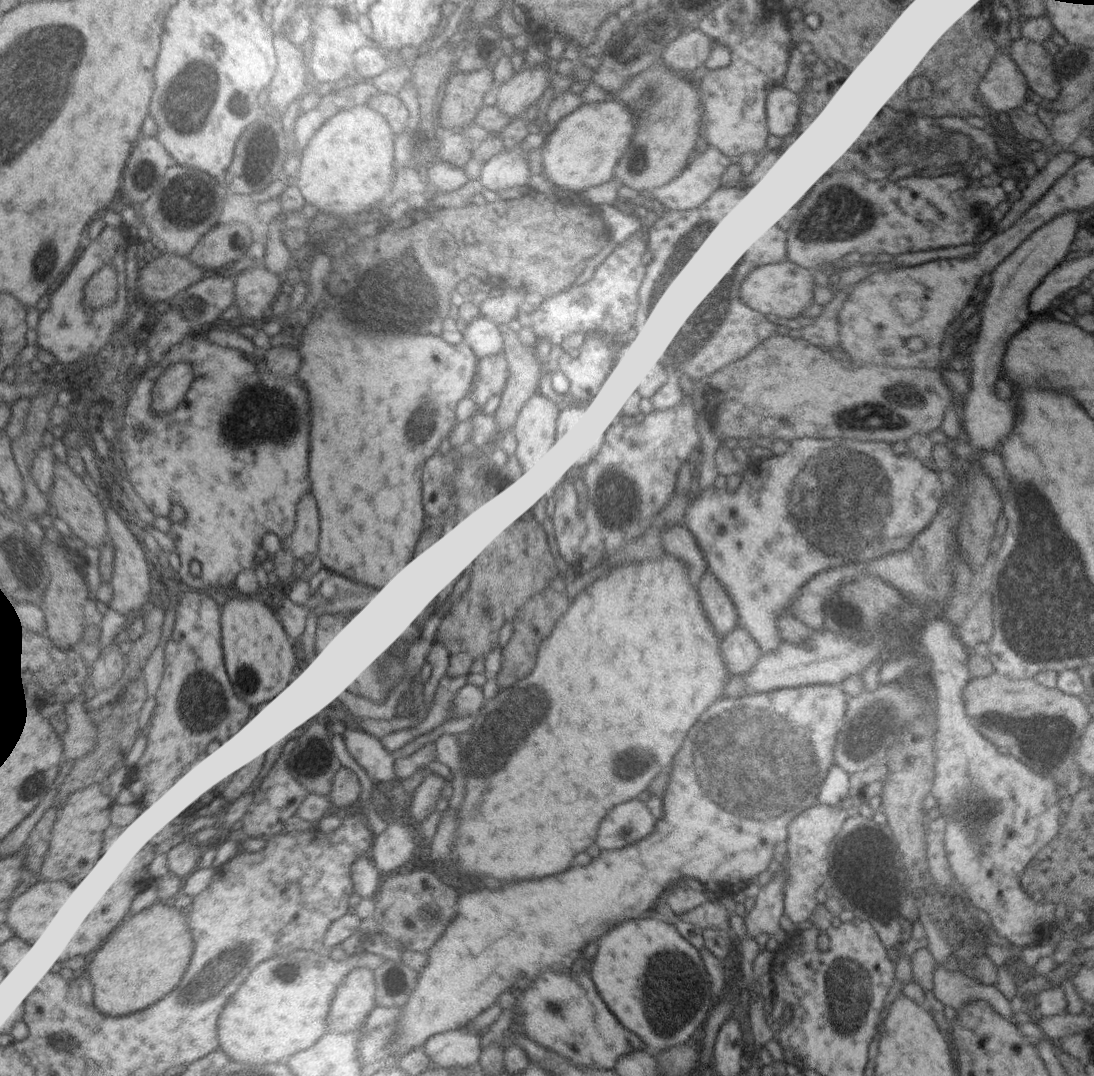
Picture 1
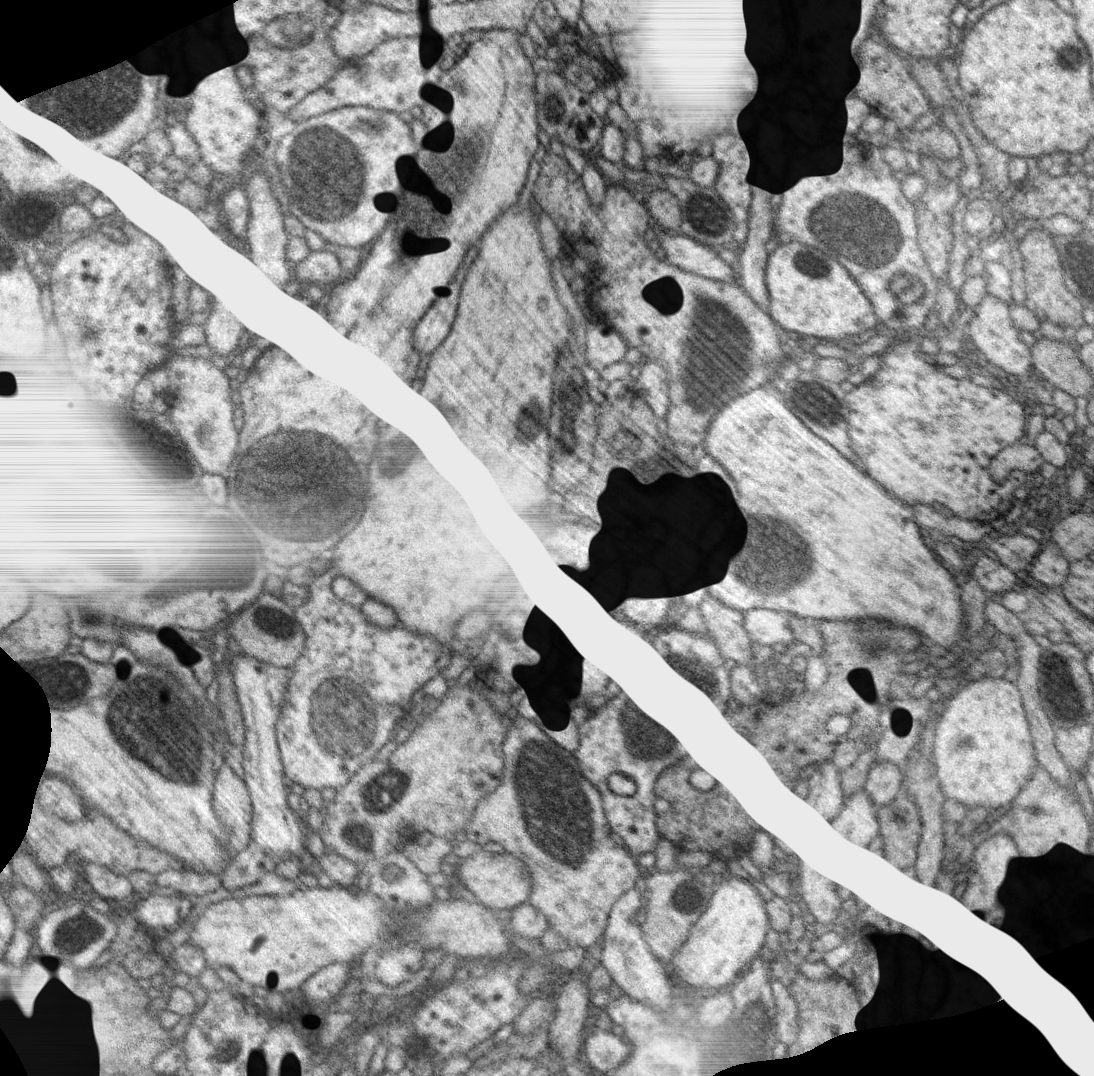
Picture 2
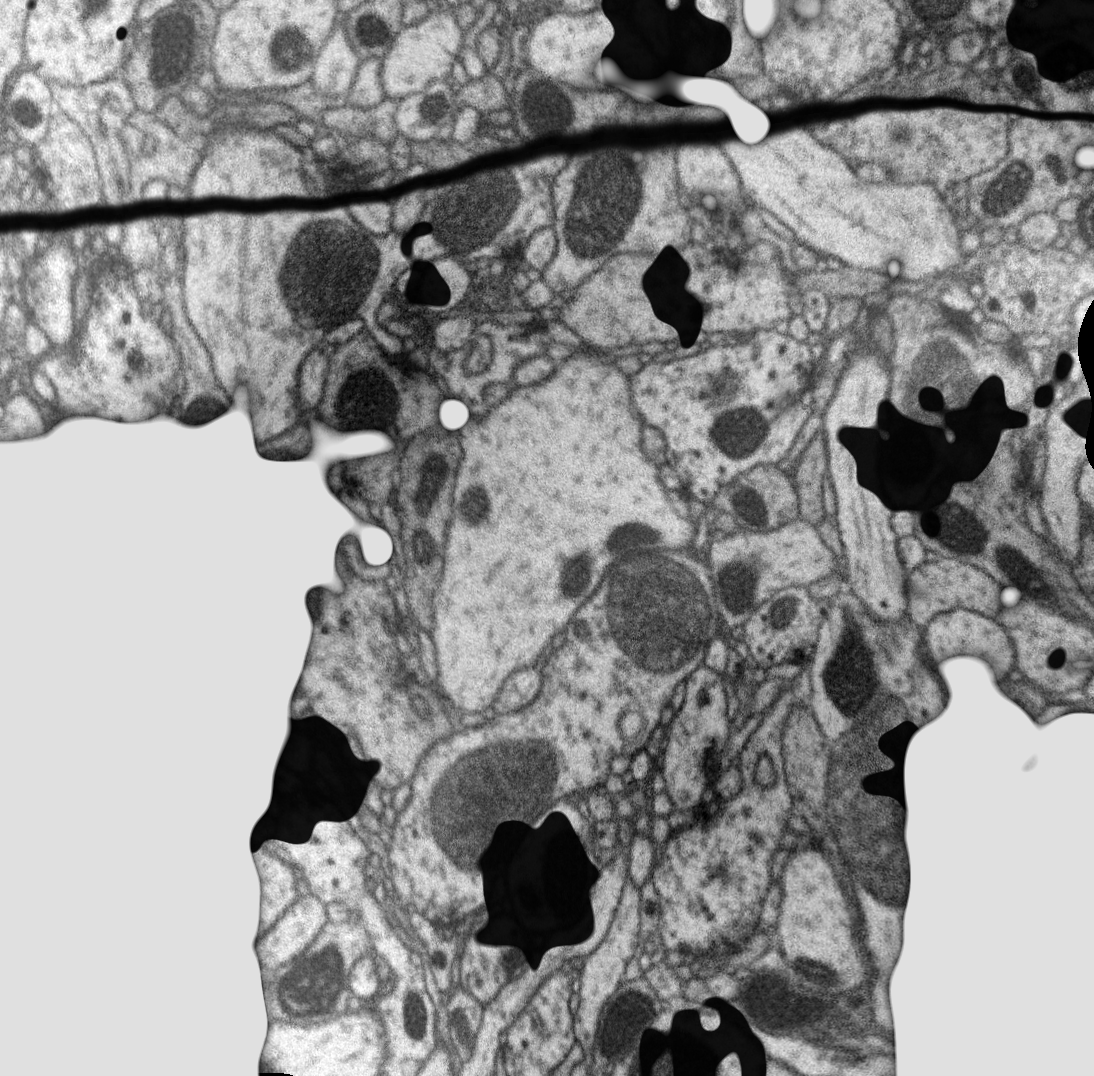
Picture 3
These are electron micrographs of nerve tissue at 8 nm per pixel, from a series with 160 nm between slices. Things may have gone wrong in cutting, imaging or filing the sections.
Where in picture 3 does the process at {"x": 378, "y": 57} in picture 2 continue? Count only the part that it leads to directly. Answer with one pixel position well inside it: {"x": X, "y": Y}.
{"x": 484, "y": 965}

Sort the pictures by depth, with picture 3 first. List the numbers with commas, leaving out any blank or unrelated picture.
3, 2, 1

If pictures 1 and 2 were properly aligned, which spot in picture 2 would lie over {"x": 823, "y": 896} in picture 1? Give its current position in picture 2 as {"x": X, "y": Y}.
{"x": 166, "y": 396}

